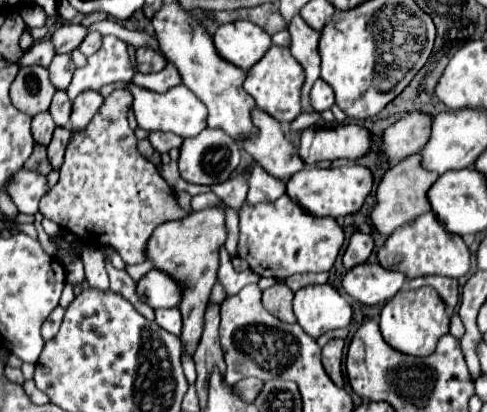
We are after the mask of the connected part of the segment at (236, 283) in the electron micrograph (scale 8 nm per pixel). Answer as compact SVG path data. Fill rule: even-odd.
M223 248L219 252L219 269L218 269L218 281L222 284L227 296L233 296L237 294L243 286L251 284L251 282L259 282L259 276L251 270L247 270L247 276L239 276L233 266L231 266L231 256L227 254L227 250Z

